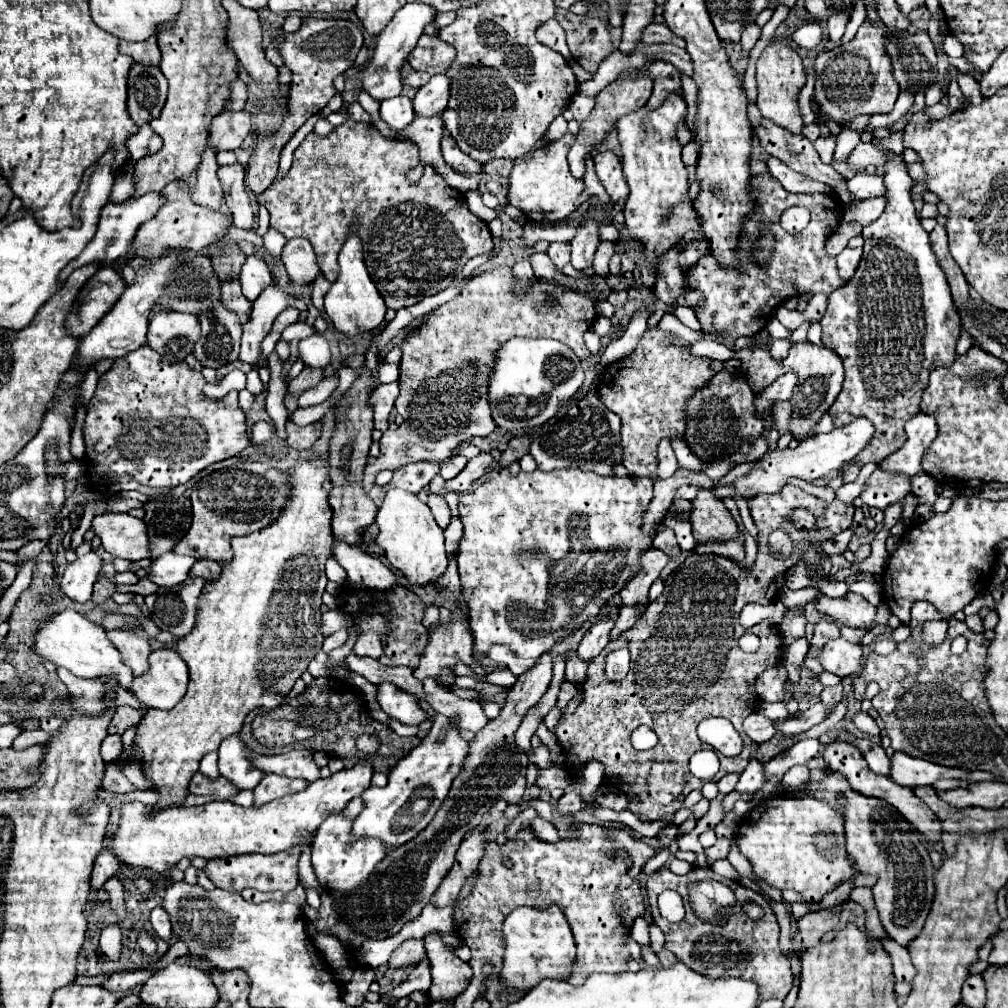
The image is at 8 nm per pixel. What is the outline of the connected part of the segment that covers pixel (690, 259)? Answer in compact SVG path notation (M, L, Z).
M701 240L701 242L693 242L693 244L689 244L683 252L681 252L681 268L689 268L689 266L693 266L705 252L709 250L709 244L705 242L705 240Z

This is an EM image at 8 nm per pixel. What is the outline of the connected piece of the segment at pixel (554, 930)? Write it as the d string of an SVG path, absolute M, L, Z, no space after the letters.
M557 904L547 908L531 908L519 906L503 920L503 968L499 974L501 986L515 988L521 992L531 990L539 980L569 980L569 974L575 966L575 940L573 932L565 920L563 910Z

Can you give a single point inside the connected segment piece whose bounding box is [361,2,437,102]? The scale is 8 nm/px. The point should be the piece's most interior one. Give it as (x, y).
(381, 78)

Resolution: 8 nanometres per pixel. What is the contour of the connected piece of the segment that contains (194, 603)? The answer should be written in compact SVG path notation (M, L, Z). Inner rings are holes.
M187 578L177 588L159 588L155 594L145 598L145 606L149 608L151 620L161 628L169 630L177 638L191 632L195 626L199 596L203 592L203 578Z

